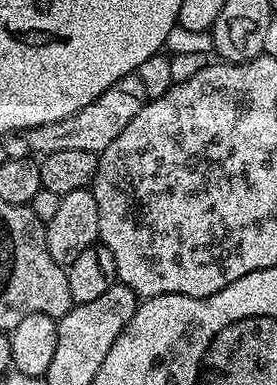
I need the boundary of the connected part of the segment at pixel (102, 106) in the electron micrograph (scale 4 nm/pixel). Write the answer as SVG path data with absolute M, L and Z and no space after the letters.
M137 74L119 78L115 86L103 90L103 94L99 94L99 98L91 102L91 106L83 106L83 110L71 114L71 118L63 118L47 126L30 128L23 136L26 146L30 148L26 149L33 154L55 150L91 150L99 154L107 146L111 146L111 142L115 142L119 134L123 134L123 129L131 123L131 118L135 118L135 114L143 110L148 100L147 88Z

